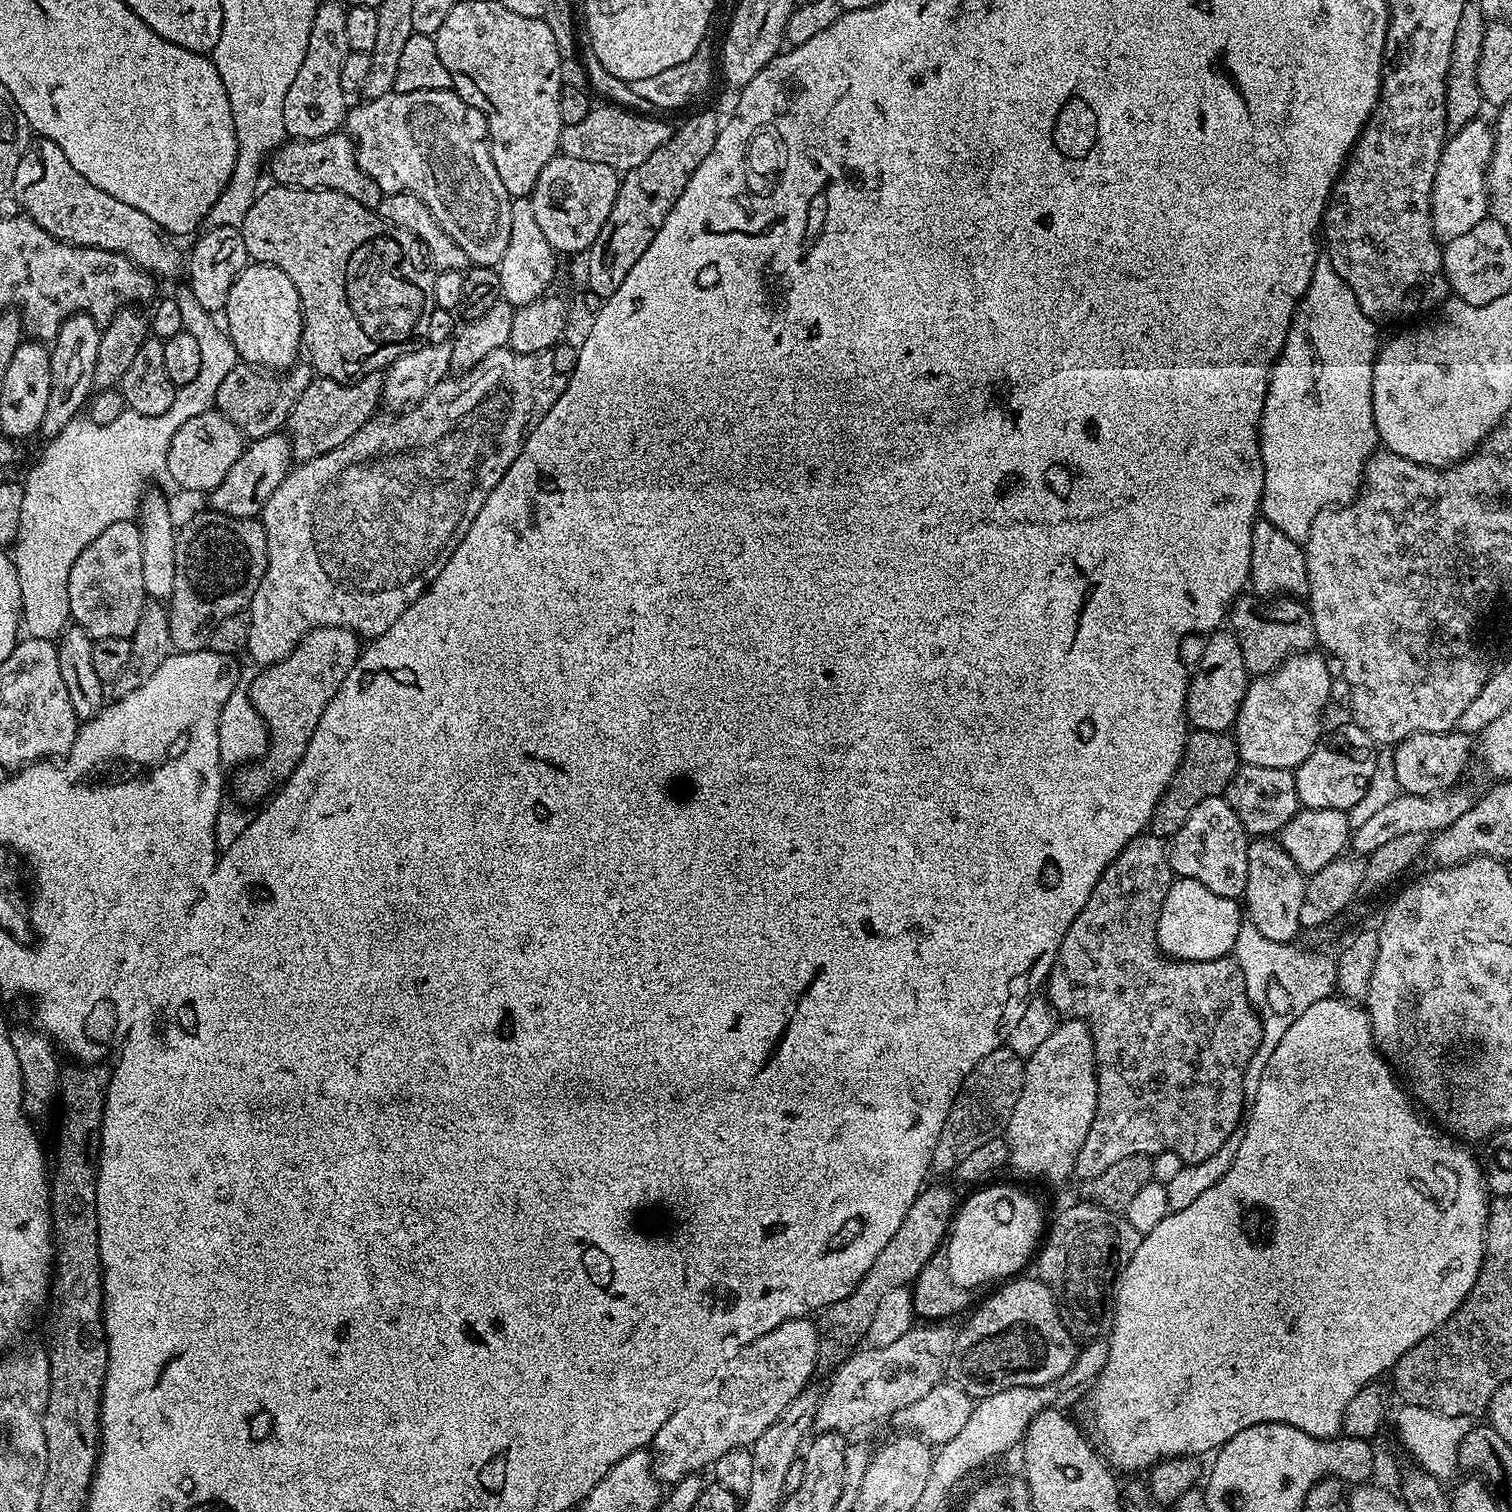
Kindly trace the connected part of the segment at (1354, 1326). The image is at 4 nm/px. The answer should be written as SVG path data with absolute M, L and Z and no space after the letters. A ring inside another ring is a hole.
M1329 998L1322 1002L1314 1002L1314 1006L1310 1006L1310 1010L1305 1010L1294 1021L1294 1026L1290 1026L1290 1030L1286 1030L1286 1034L1282 1034L1282 1042L1278 1042L1274 1054L1270 1054L1268 1065L1264 1067L1263 1072L1255 1081L1255 1084L1257 1083L1256 1097L1253 1100L1251 1097L1250 1111L1243 1121L1242 1135L1236 1144L1234 1162L1230 1162L1230 1170L1226 1170L1226 1174L1222 1174L1222 1178L1218 1178L1218 1182L1214 1182L1214 1186L1210 1186L1210 1190L1205 1190L1195 1202L1186 1206L1186 1210L1169 1212L1166 1218L1162 1218L1162 1222L1158 1222L1158 1226L1154 1226L1154 1230L1143 1233L1138 1250L1134 1250L1130 1262L1120 1272L1117 1279L1114 1293L1114 1311L1110 1316L1110 1335L1107 1337L1109 1358L1106 1361L1105 1368L1101 1370L1099 1376L1091 1385L1092 1393L1088 1396L1088 1408L1092 1411L1092 1428L1096 1431L1096 1440L1094 1436L1095 1447L1099 1449L1103 1459L1117 1473L1140 1474L1140 1471L1143 1473L1159 1464L1160 1461L1172 1460L1176 1456L1200 1458L1203 1457L1203 1452L1215 1453L1227 1440L1234 1438L1234 1434L1259 1424L1289 1424L1298 1430L1302 1430L1307 1436L1313 1436L1315 1440L1333 1439L1341 1431L1344 1423L1344 1411L1346 1406L1350 1406L1354 1394L1358 1394L1358 1390L1362 1390L1366 1385L1379 1381L1381 1379L1379 1376L1383 1372L1385 1375L1391 1370L1398 1362L1398 1358L1402 1358L1402 1354L1406 1354L1406 1350L1418 1346L1418 1342L1426 1339L1431 1332L1439 1330L1454 1314L1454 1310L1458 1310L1458 1306L1470 1294L1470 1290L1480 1273L1480 1268L1484 1264L1484 1227L1488 1225L1488 1206L1490 1203L1490 1193L1486 1187L1485 1175L1482 1173L1482 1168L1480 1172L1479 1162L1472 1157L1472 1152L1468 1149L1471 1147L1465 1146L1452 1138L1439 1140L1428 1129L1427 1122L1408 1105L1409 1097L1403 1087L1400 1089L1396 1085L1395 1079L1397 1080L1397 1077L1394 1075L1393 1069L1389 1067L1384 1057L1377 1052L1376 1045L1372 1043L1372 1024L1368 1020L1367 1011L1359 1003L1349 1002L1343 998ZM1251 1208L1265 1208L1268 1211L1269 1218L1272 1219L1272 1233L1269 1234L1268 1241L1265 1244L1255 1244L1252 1240L1244 1240L1243 1234L1240 1233L1240 1223L1243 1222L1244 1215Z

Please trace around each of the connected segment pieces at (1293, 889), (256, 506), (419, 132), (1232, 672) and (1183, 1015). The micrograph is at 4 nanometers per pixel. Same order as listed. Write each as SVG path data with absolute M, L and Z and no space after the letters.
M1252 838L1248 842L1248 865L1246 866L1246 890L1242 897L1243 907L1246 909L1247 923L1258 926L1265 938L1270 942L1282 942L1292 944L1295 936L1302 932L1298 910L1302 910L1304 901L1304 885L1306 883L1305 873L1288 854L1286 854L1279 841L1274 838Z
M283 431L270 434L261 440L251 441L243 454L230 466L230 474L218 482L218 486L210 494L211 511L221 512L234 518L256 518L263 513L266 502L274 490L283 482L293 467L291 439Z
M447 88L413 92L393 90L385 96L364 100L357 108L349 107L346 131L356 141L356 165L379 186L381 193L413 192L430 206L437 226L466 250L473 265L499 265L510 243L510 210L514 197L502 186L502 178L498 178L488 139L488 123L480 111Z
M1217 630L1207 637L1208 645L1200 656L1200 672L1188 681L1185 717L1195 731L1227 733L1236 723L1236 715L1244 701L1250 674L1242 658L1242 650L1231 630Z
M1151 834L1135 836L1118 854L1118 858L1109 862L1104 873L1098 878L1086 906L1082 906L1070 930L1066 930L1066 938L1062 938L1062 946L1048 972L1046 999L1051 1004L1053 1013L1060 1018L1083 1020L1092 1032L1096 1051L1096 1117L1078 1154L1074 1176L1080 1182L1102 1174L1102 1170L1110 1170L1114 1162L1122 1162L1122 1158L1131 1156L1154 1157L1163 1152L1173 1152L1178 1158L1182 1158L1185 1164L1202 1162L1210 1158L1210 1154L1218 1154L1218 1150L1222 1150L1222 1146L1237 1135L1246 1112L1244 1080L1246 1081L1248 1063L1260 1048L1260 1017L1246 994L1242 970L1231 955L1219 956L1216 960L1174 960L1161 953L1156 945L1156 927L1162 902L1166 902L1168 887L1173 879L1174 873L1168 861L1168 844L1161 837Z

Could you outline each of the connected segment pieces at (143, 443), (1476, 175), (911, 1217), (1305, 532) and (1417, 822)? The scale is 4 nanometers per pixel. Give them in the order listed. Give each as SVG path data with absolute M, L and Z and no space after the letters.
M189 287L181 288L180 293L175 293L174 299L182 313L184 331L194 334L194 339L198 341L198 354L202 358L198 378L177 388L174 406L170 406L166 414L143 416L126 410L118 414L114 422L106 422L106 426L98 426L87 418L72 420L59 435L45 443L47 446L40 458L29 470L26 480L23 479L22 509L12 557L18 574L19 589L22 590L22 624L31 639L53 641L64 631L71 619L69 574L75 559L106 527L114 525L115 522L131 520L139 513L140 499L146 491L144 483L167 473L170 442L178 426L182 426L182 422L190 422L190 418L209 411L215 405L218 386L222 386L226 374L230 374L230 370L234 370L238 363L234 342L221 325L220 328L216 325L217 317L198 306L198 301Z
M1480 118L1472 120L1466 126L1455 129L1444 141L1444 149L1438 162L1438 174L1434 174L1432 187L1432 230L1444 242L1458 238L1458 234L1466 234L1466 230L1478 226L1478 222L1482 222L1489 215L1488 163L1492 157L1494 132L1482 121Z
M936 1184L933 1188L925 1187L918 1194L918 1198L914 1198L910 1210L906 1210L906 1218L902 1218L902 1226L898 1226L894 1238L890 1238L890 1242L886 1242L882 1254L878 1254L878 1258L874 1258L874 1266L870 1266L868 1273L861 1278L859 1286L846 1299L823 1309L822 1315L819 1317L821 1320L818 1320L819 1327L822 1329L822 1335L819 1337L819 1359L823 1363L825 1360L826 1363L832 1364L831 1366L839 1365L849 1355L850 1349L856 1346L851 1346L851 1344L856 1344L859 1340L861 1343L862 1338L867 1337L868 1327L871 1320L874 1319L874 1310L878 1310L878 1302L882 1302L882 1294L890 1294L890 1290L908 1288L912 1281L918 1278L918 1274L922 1274L922 1266L926 1266L926 1262L930 1262L930 1258L935 1252L941 1251L952 1227L957 1208L958 1199L956 1200L955 1194L944 1184Z
M1327 258L1317 259L1310 286L1300 299L1284 349L1272 366L1268 393L1260 415L1260 453L1264 467L1264 489L1260 499L1263 519L1269 520L1286 538L1307 540L1314 518L1323 509L1351 504L1364 483L1364 468L1378 448L1372 375L1378 351L1377 325L1358 306L1354 290L1338 278Z
M1445 790L1435 796L1419 796L1409 792L1396 796L1394 802L1379 808L1363 826L1355 828L1350 836L1351 851L1366 858L1374 850L1378 850L1378 846L1383 846L1402 834L1435 834L1446 830L1446 826L1450 826L1450 822L1457 818L1462 818L1462 814L1466 814L1473 803L1471 799L1464 800L1463 794L1456 791L1460 790Z

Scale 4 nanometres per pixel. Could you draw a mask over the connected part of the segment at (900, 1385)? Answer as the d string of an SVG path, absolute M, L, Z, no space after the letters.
M913 1326L898 1342L891 1346L882 1346L881 1348L865 1347L864 1352L853 1351L835 1369L836 1377L832 1380L832 1385L823 1394L820 1399L820 1405L816 1408L816 1418L814 1428L817 1433L839 1432L849 1434L856 1432L859 1428L864 1428L867 1424L872 1424L875 1420L880 1420L883 1416L888 1418L895 1417L897 1412L902 1411L906 1406L918 1402L918 1398L930 1394L934 1386L945 1379L944 1359L949 1359L950 1348L944 1345L944 1332L940 1326Z

